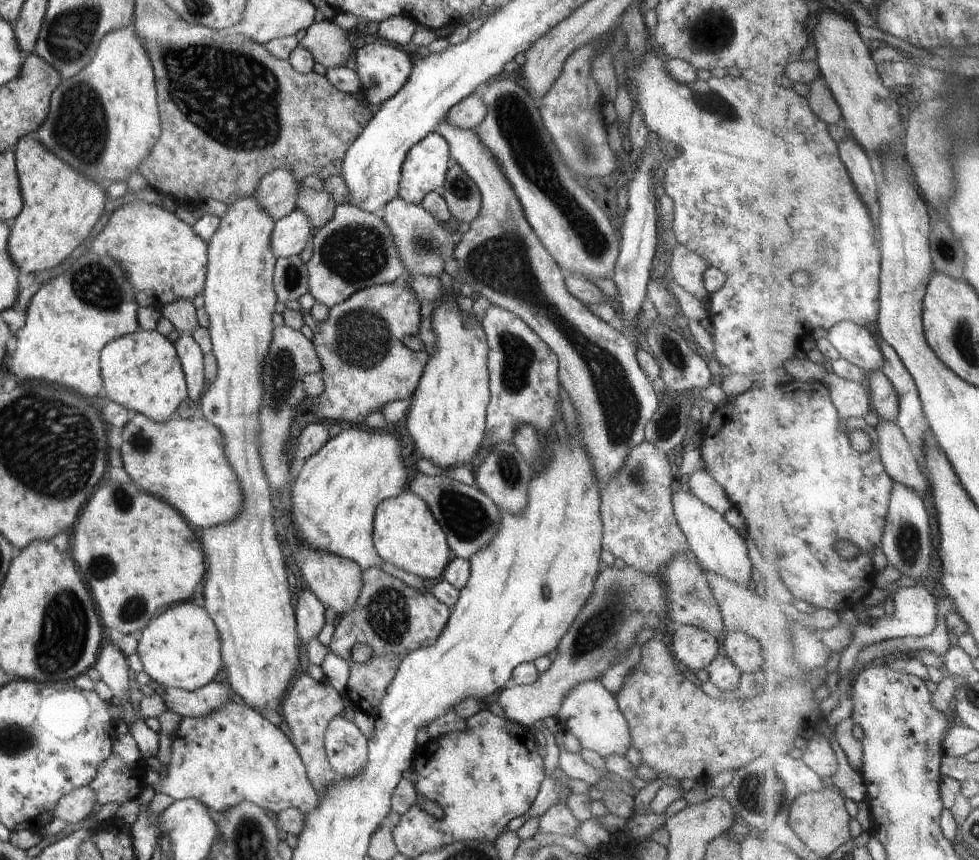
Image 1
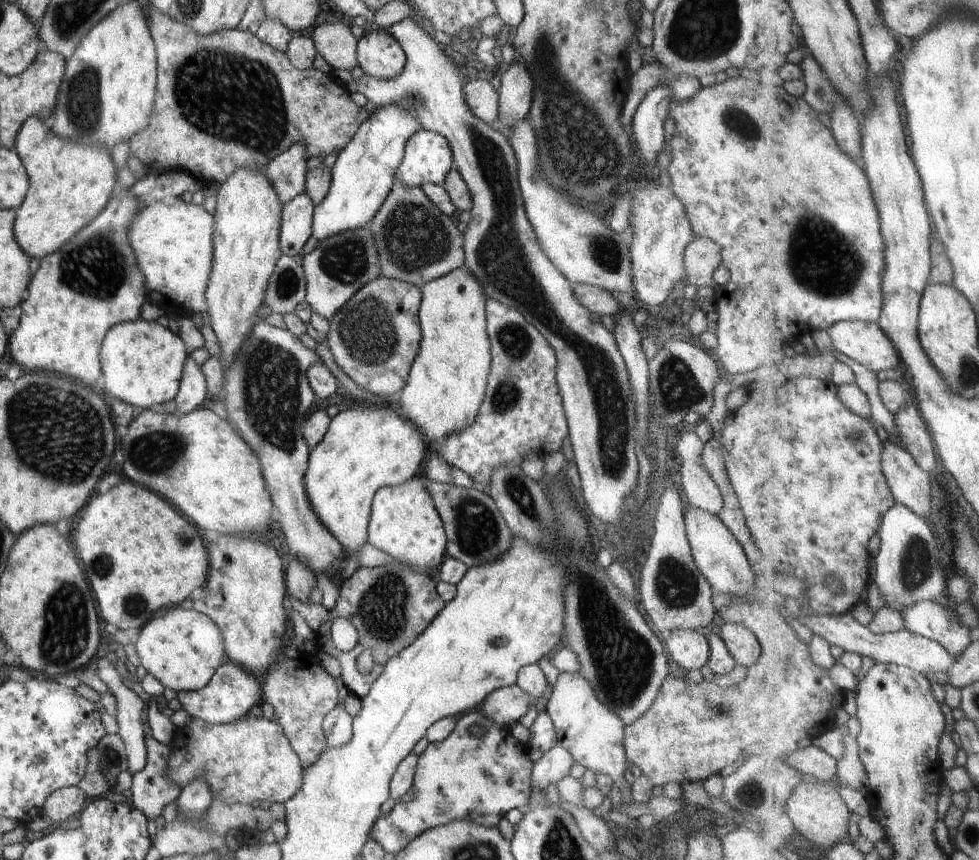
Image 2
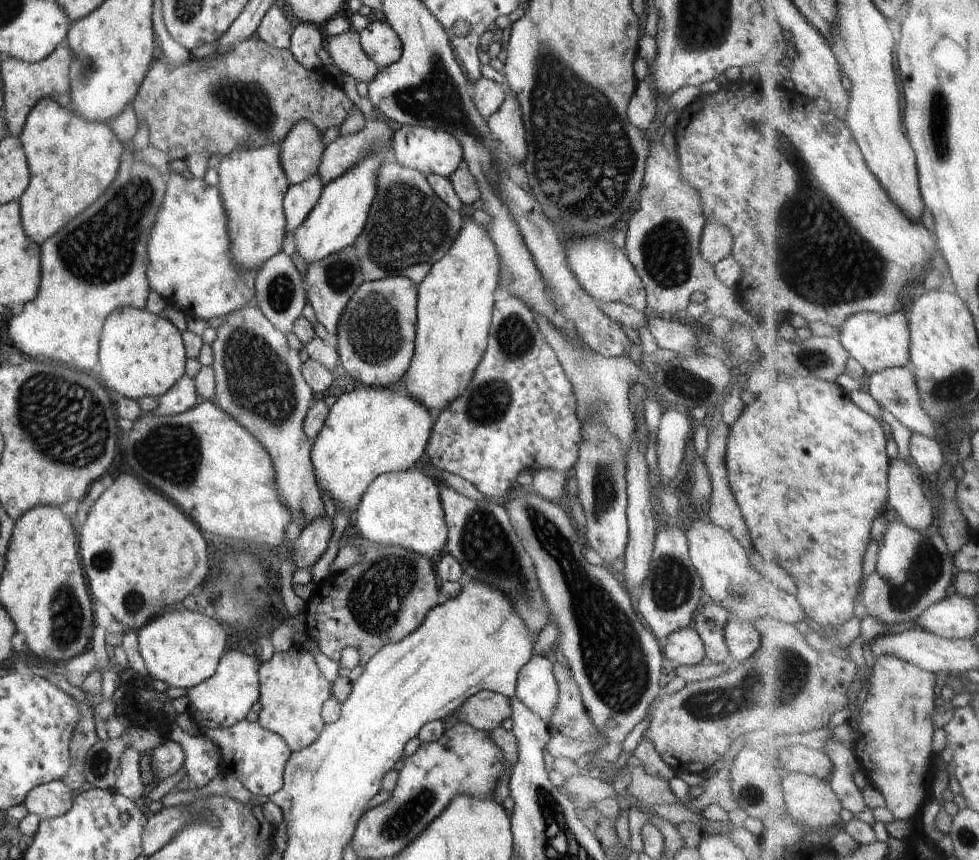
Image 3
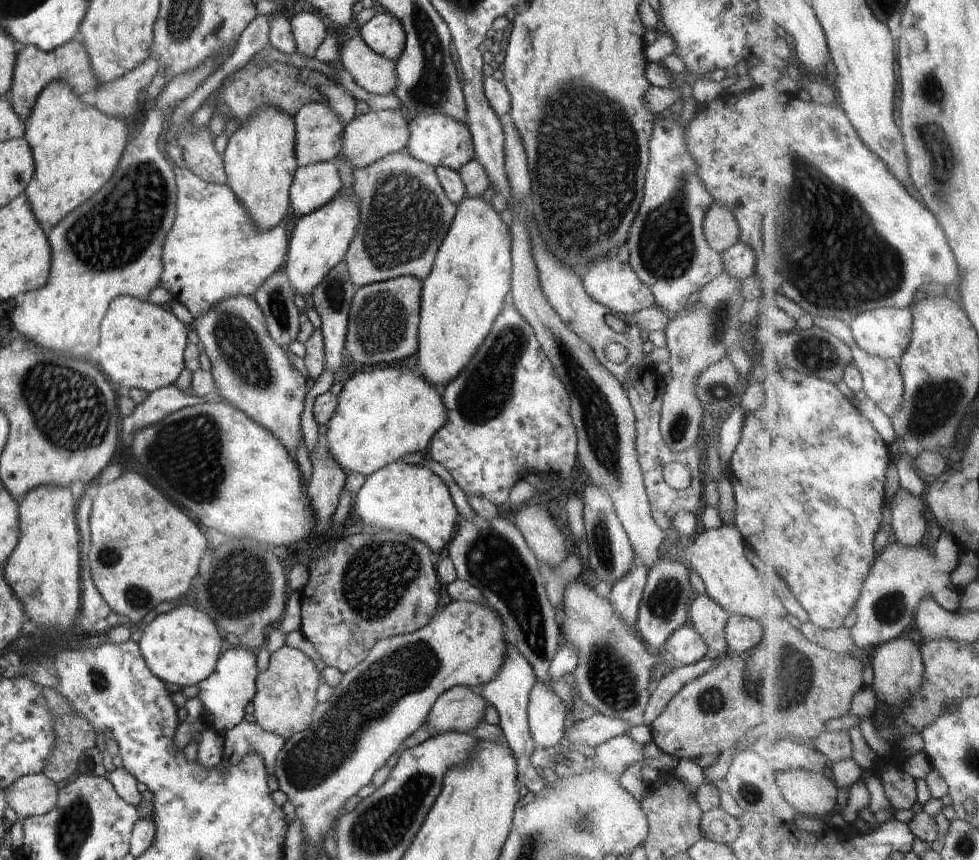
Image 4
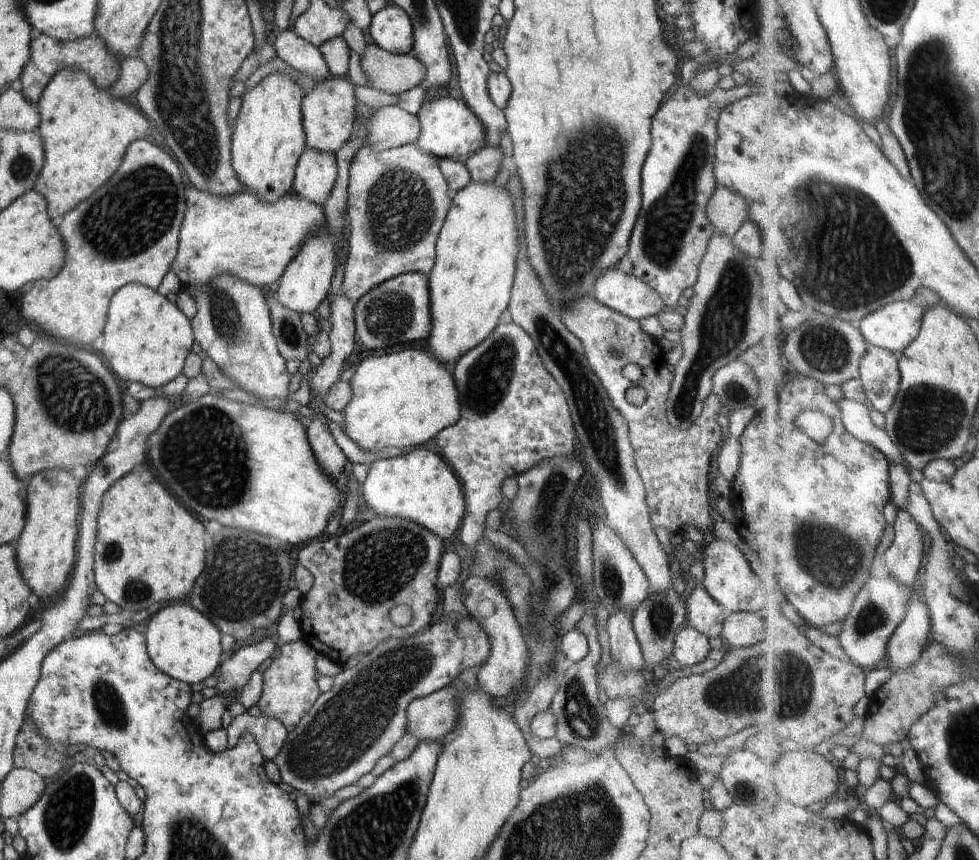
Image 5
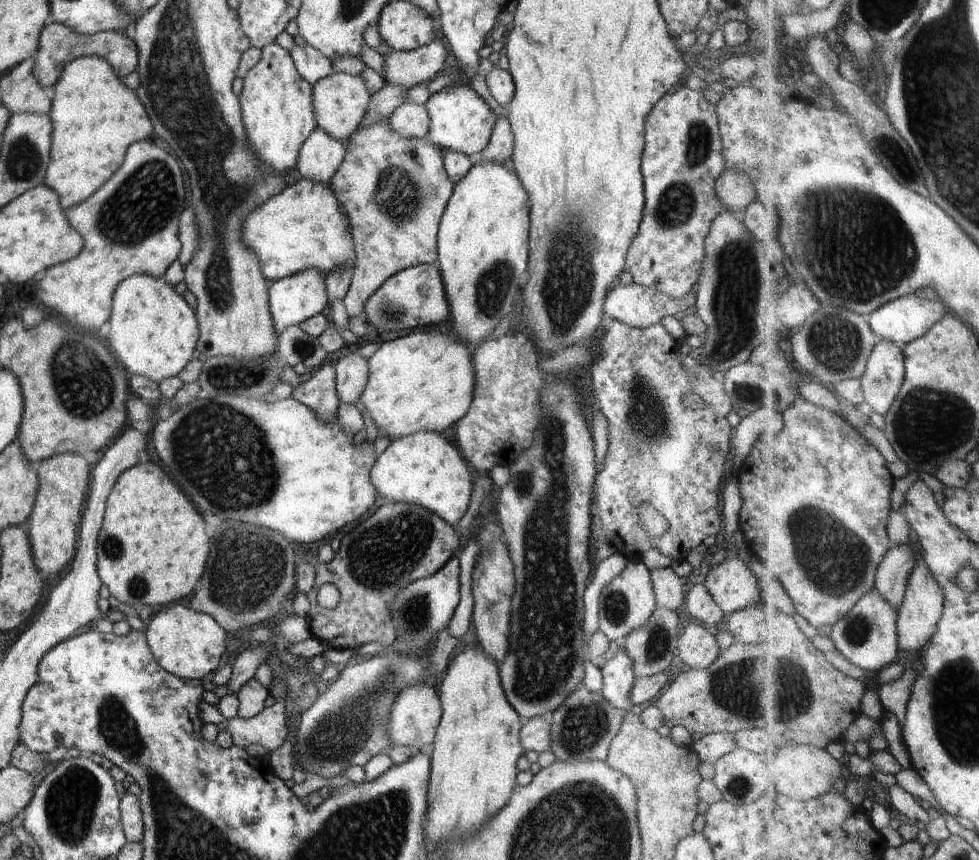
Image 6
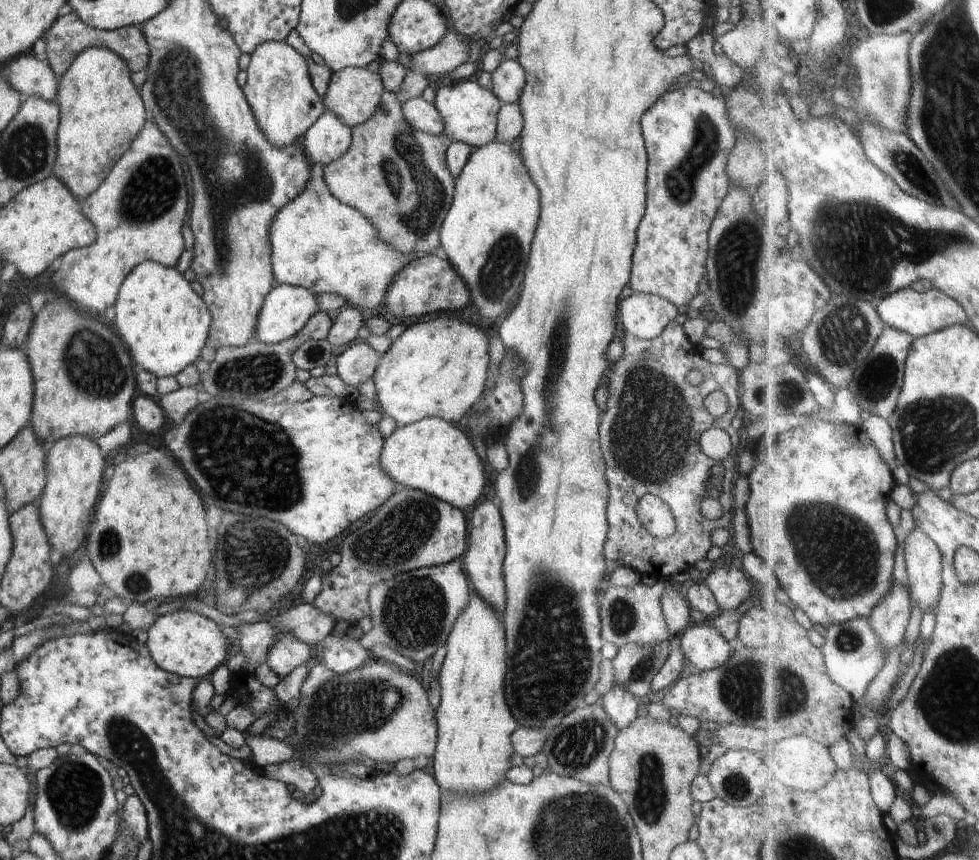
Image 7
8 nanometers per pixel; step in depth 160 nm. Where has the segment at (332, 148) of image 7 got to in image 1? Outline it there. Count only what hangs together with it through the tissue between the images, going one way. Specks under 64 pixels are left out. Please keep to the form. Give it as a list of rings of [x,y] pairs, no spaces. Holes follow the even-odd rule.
[[[298,209],[277,220],[271,234],[271,249],[275,258],[298,256],[314,232],[307,214]]]

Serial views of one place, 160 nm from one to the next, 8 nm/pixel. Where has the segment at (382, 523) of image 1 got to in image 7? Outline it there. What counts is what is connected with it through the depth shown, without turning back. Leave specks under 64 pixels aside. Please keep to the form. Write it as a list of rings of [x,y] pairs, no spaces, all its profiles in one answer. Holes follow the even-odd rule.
[[[426,417],[405,427],[397,427],[384,441],[379,465],[398,489],[420,490],[455,509],[466,512],[484,490],[484,467],[462,424]]]

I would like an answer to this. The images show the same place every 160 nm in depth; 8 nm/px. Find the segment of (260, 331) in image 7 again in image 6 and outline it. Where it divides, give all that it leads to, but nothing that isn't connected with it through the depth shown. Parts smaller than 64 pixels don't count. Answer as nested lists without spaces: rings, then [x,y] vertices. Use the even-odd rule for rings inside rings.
[[[304,270],[284,278],[271,282],[269,285],[269,310],[274,322],[276,336],[284,332],[290,326],[299,326],[302,322],[310,320],[314,316],[321,314],[330,302],[326,296],[325,278],[318,270]]]

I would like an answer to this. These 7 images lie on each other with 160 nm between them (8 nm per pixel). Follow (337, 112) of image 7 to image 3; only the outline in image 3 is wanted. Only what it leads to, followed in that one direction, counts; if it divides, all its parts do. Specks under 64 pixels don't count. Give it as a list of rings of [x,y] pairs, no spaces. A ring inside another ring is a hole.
[[[308,120],[298,122],[290,130],[280,146],[280,162],[289,186],[317,175],[326,150],[323,140],[323,133],[318,132]]]

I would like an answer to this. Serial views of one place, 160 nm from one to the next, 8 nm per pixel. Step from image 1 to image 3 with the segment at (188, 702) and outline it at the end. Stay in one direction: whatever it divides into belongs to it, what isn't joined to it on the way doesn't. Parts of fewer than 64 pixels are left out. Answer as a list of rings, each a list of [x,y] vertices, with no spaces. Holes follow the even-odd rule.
[[[241,648],[224,652],[212,678],[186,689],[189,714],[192,717],[200,716],[200,720],[206,720],[216,727],[231,727],[245,720],[254,704],[260,701],[259,666],[256,658],[244,654]]]

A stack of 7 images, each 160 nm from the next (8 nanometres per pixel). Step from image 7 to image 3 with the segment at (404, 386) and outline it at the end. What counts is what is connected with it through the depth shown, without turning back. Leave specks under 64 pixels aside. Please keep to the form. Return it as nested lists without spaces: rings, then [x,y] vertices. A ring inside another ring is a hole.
[[[363,385],[348,394],[342,394],[342,396],[338,397],[338,400],[336,400],[332,409],[330,409],[324,428],[320,430],[318,437],[312,440],[311,462],[314,468],[314,476],[316,476],[316,482],[318,482],[320,491],[322,490],[324,494],[328,494],[328,496],[332,498],[332,502],[336,505],[336,511],[348,510],[348,512],[351,513],[352,518],[354,510],[358,508],[360,496],[366,492],[366,488],[368,488],[368,486],[370,486],[378,476],[390,472],[403,472],[404,470],[408,470],[408,468],[416,467],[416,464],[420,461],[420,458],[422,458],[422,455],[426,451],[426,446],[429,443],[434,422],[435,415],[428,412],[426,406],[422,406],[422,402],[416,402],[414,398],[410,398],[410,394],[407,394],[407,396],[400,396],[400,394],[396,394],[396,392],[388,389],[387,386],[372,387]]]

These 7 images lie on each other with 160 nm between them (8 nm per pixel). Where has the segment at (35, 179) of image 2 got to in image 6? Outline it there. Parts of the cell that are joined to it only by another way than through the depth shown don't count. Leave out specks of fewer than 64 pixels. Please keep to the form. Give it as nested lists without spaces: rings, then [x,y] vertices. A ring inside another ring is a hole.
[[[86,56],[72,60],[64,67],[62,76],[50,89],[50,94],[52,108],[49,116],[53,123],[52,150],[43,184],[58,194],[60,206],[66,211],[95,194],[122,166],[128,148],[136,142],[154,137],[154,133],[150,118],[135,92],[114,74],[112,66],[104,58]]]

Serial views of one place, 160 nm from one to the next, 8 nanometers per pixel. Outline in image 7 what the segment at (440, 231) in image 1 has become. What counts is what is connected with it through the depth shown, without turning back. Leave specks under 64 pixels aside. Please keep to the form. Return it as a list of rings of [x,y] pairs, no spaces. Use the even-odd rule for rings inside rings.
[[[384,90],[372,118],[351,128],[348,150],[338,160],[323,166],[323,179],[334,198],[355,208],[371,222],[380,241],[410,259],[417,259],[430,255],[440,245],[439,230],[453,201],[455,178],[446,164],[446,142],[440,136],[413,129],[403,118],[401,106],[396,94]],[[348,304],[332,318],[326,340],[336,348],[352,344],[358,337],[358,330],[364,325],[365,316],[357,308]]]

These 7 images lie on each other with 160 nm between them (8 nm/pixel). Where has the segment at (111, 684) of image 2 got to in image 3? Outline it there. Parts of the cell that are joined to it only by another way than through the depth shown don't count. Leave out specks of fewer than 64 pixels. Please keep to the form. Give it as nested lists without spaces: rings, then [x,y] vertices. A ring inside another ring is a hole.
[[[126,747],[120,755],[121,774],[115,782],[115,791],[135,801],[146,794],[150,786],[140,774],[140,752],[134,747]]]

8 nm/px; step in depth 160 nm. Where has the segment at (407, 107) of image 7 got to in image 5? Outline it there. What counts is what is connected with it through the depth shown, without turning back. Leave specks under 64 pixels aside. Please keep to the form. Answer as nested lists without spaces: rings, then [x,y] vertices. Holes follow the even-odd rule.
[[[397,105],[378,107],[369,118],[368,134],[363,144],[374,151],[395,149],[416,143],[419,137],[419,120]]]

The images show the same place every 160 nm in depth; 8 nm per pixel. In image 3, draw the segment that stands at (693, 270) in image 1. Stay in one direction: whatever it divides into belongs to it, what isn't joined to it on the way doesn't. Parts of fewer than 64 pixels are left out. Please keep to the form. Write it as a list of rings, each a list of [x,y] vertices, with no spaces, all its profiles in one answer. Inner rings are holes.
[[[707,222],[700,240],[700,254],[706,262],[715,266],[720,260],[731,255],[733,238],[731,234],[718,222]]]

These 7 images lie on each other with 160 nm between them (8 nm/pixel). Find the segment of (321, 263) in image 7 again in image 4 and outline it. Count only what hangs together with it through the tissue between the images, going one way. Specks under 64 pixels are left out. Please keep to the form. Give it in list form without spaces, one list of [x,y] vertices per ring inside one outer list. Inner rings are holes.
[[[174,164],[171,167],[177,184],[176,216],[162,245],[163,271],[159,286],[164,287],[174,301],[182,302],[194,319],[199,319],[220,301],[238,295],[252,297],[271,274],[284,267],[295,217],[291,214],[288,220],[284,220],[272,230],[259,231],[228,185],[210,184],[188,169]]]

